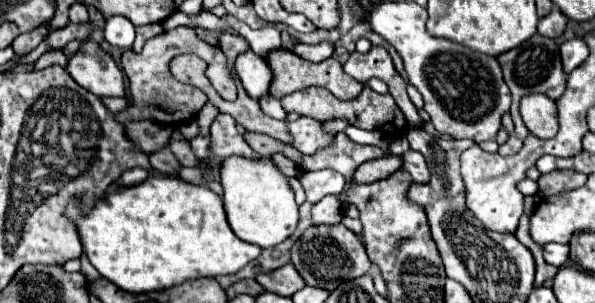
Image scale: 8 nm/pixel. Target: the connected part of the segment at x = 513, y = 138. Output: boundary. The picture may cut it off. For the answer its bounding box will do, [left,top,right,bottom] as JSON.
[497,33,567,157]

